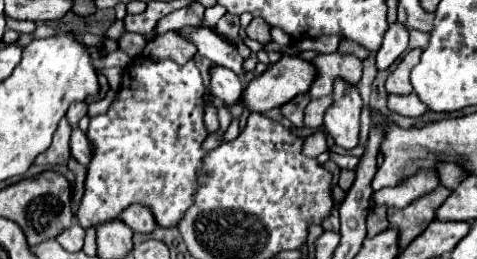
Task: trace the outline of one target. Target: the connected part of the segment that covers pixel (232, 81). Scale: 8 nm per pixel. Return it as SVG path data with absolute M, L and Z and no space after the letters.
M214 65L210 69L210 75L212 75L210 87L214 91L214 97L218 97L224 105L234 105L234 103L242 101L244 87L242 87L242 83L240 83L236 73Z

